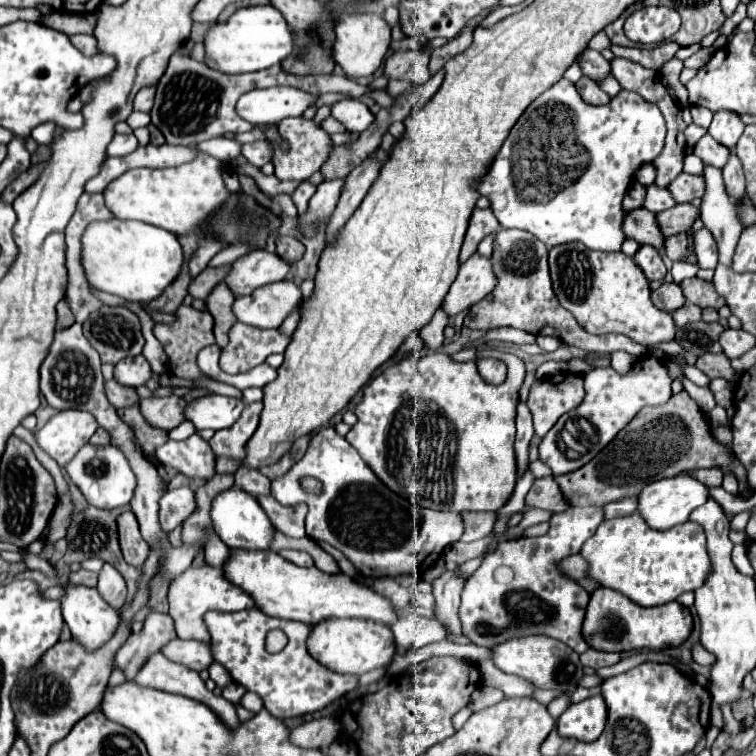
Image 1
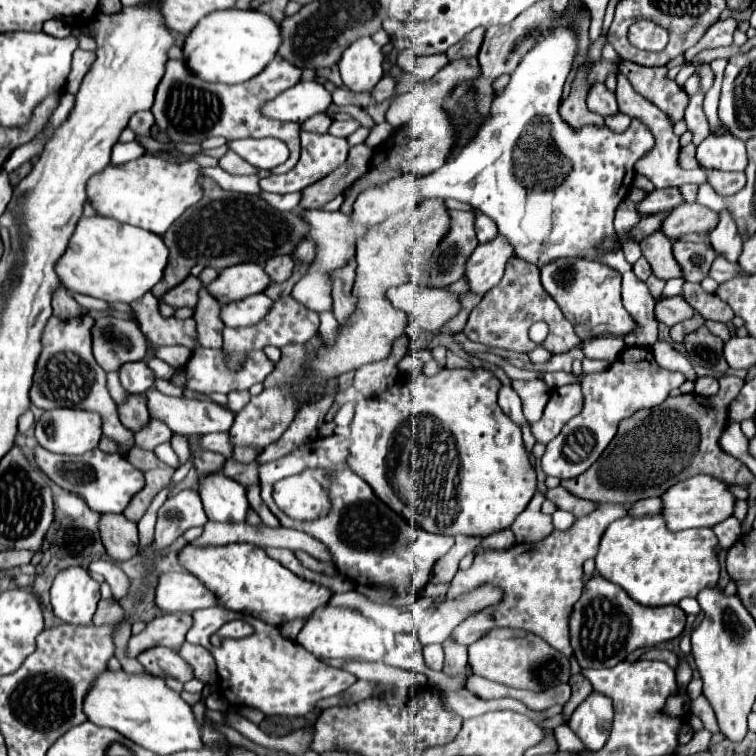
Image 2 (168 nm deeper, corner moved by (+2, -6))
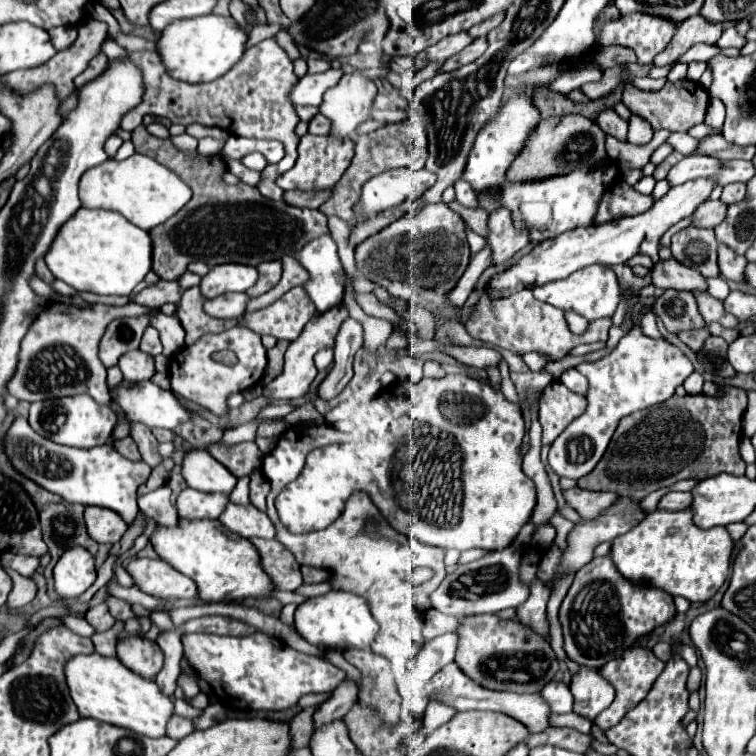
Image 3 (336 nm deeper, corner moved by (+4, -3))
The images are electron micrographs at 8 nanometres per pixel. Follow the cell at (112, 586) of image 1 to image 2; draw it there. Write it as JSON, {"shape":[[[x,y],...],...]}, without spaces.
{"shape":[[[115,599],[109,601],[99,601],[95,617],[93,617],[93,625],[117,625],[123,619],[123,609]]]}

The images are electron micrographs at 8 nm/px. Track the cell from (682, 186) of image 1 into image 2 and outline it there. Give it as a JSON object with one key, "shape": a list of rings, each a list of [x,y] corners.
{"shape":[[[671,187],[671,189],[655,189],[643,201],[639,201],[635,205],[635,209],[641,215],[651,215],[651,213],[657,213],[657,211],[671,211],[681,203],[683,203],[683,197],[675,187]]]}

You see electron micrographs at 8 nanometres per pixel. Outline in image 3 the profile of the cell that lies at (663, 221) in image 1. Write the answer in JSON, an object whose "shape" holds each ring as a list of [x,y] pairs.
{"shape":[[[705,200],[697,210],[693,212],[693,226],[697,228],[715,228],[723,222],[727,212],[727,206],[721,200]]]}

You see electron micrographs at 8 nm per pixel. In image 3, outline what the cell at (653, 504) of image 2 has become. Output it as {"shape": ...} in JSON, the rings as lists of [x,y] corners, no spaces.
{"shape":[[[667,492],[667,494],[659,500],[657,508],[661,508],[661,510],[671,510],[671,512],[675,512],[675,510],[685,510],[685,508],[689,508],[689,492]]]}

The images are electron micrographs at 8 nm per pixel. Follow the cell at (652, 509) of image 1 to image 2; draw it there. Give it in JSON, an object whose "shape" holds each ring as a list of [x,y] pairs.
{"shape":[[[695,475],[687,481],[675,483],[663,499],[663,517],[667,521],[667,527],[671,531],[683,531],[683,529],[699,529],[699,527],[715,527],[717,523],[729,519],[733,515],[737,497],[731,493],[731,485],[725,481],[719,481],[715,477],[707,475]]]}

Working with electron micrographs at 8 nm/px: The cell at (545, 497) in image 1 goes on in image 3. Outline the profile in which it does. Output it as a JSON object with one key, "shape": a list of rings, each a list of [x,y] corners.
{"shape":[[[577,486],[569,488],[569,490],[563,490],[563,496],[565,496],[567,504],[571,508],[575,508],[577,514],[583,520],[597,518],[599,514],[603,514],[617,500],[615,494],[609,494],[609,492],[591,492],[591,490],[583,490],[583,488],[577,488]]]}

